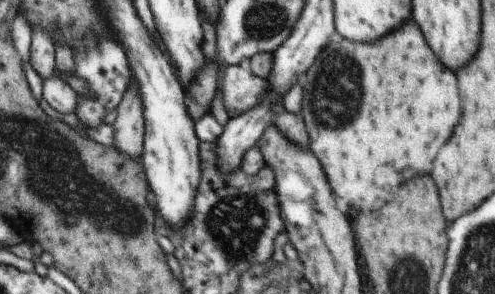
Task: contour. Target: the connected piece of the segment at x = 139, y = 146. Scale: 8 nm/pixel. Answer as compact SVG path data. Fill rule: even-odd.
M130 80L129 86L123 95L123 98L119 101L117 105L116 119L114 119L113 128L115 129L115 140L117 145L114 146L119 152L126 154L134 159L140 159L143 152L143 139L145 136L145 119L143 116L143 99L141 98L139 87L137 81Z

